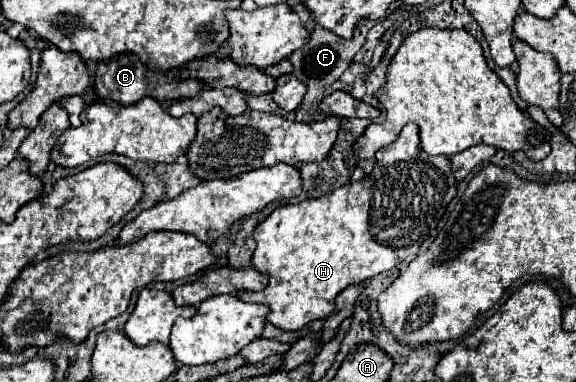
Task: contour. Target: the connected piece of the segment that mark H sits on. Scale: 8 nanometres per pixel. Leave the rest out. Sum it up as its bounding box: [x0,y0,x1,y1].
[243,123,457,331]

